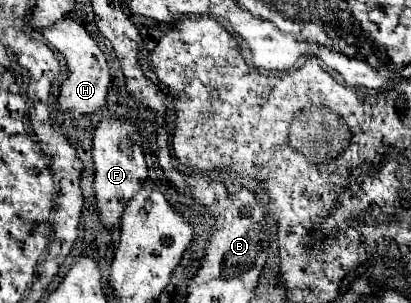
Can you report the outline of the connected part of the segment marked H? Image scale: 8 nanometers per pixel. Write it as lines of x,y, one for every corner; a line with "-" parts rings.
70,18
56,22
52,28
46,28
42,32
42,36
46,38
46,42
50,46
54,46
66,58
66,66
68,66
68,78
62,82
60,94
56,100
56,108
60,110
60,114
64,114
62,118
74,120
78,116
88,116
88,114
94,114
100,108
104,108
106,92
108,92
108,84
110,84
110,72
108,72
104,54
100,50
100,46
92,40
92,36

